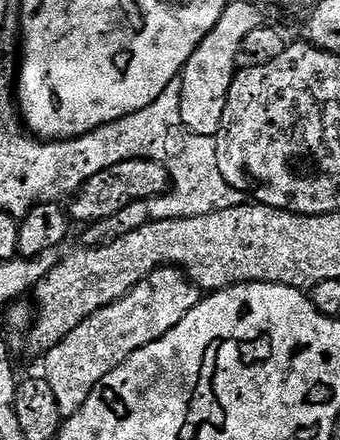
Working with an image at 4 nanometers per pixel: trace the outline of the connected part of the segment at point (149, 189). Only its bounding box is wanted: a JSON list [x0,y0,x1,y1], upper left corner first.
[66,159,170,225]

